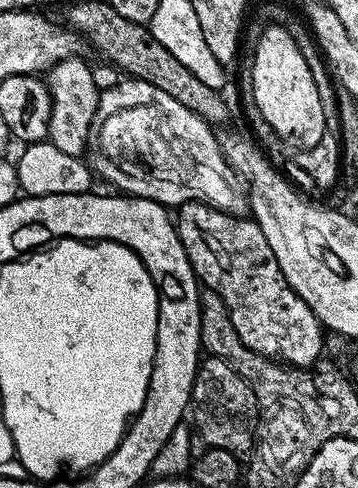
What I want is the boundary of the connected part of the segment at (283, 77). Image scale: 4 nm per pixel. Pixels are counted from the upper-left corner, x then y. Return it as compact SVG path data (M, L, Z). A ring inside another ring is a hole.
M269 24L261 32L260 39L255 39L252 51L252 87L258 112L262 112L271 133L274 132L282 141L289 142L292 148L308 150L319 144L326 132L326 120L322 116L322 100L318 96L318 84L314 84L314 76L310 76L310 64L306 64L302 52L298 52L298 44L284 26Z

